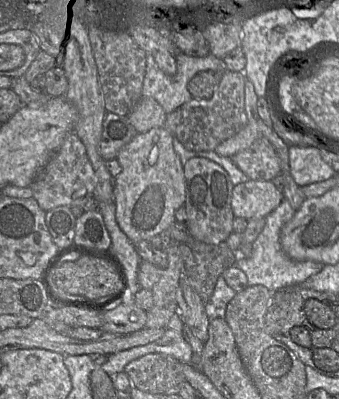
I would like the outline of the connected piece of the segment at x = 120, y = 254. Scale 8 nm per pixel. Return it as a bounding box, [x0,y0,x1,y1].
[98,201,142,300]

